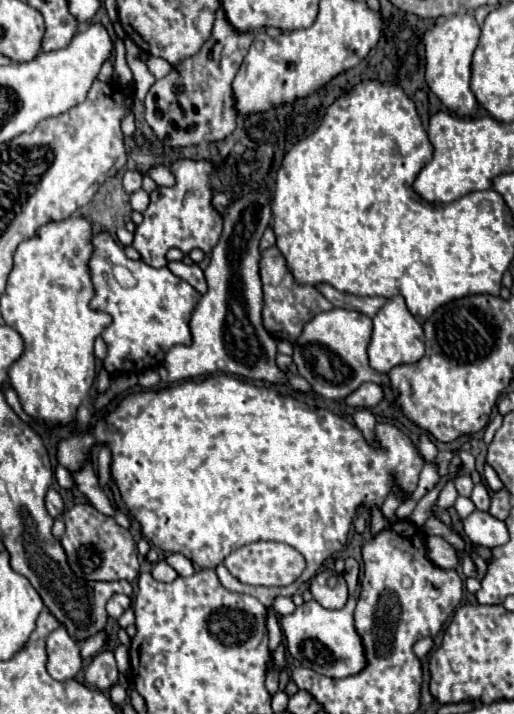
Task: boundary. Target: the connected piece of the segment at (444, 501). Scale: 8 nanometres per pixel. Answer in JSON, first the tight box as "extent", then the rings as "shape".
{"extent":[436,480,458,510],"shape":[[[450,480],[450,482],[448,482],[448,484],[446,484],[446,486],[441,490],[436,506],[442,508],[442,510],[448,510],[448,508],[455,503],[457,498],[458,492],[456,492],[456,488],[454,488],[454,482]]]}

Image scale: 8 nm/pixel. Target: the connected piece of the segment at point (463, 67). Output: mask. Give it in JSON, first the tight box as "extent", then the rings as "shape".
{"extent":[424,14,480,116],"shape":[[[456,14],[436,22],[424,36],[426,44],[426,82],[430,90],[442,100],[442,104],[458,116],[472,116],[480,104],[470,90],[472,76],[472,54],[480,40],[480,26],[472,14]]]}

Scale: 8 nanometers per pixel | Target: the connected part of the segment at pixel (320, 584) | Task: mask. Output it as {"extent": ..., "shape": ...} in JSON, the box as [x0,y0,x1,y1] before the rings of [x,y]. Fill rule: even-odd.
{"extent":[310,570,348,610],"shape":[[[322,570],[320,574],[316,574],[314,580],[310,582],[310,592],[318,604],[330,610],[342,608],[348,598],[346,580],[342,574],[334,570]]]}

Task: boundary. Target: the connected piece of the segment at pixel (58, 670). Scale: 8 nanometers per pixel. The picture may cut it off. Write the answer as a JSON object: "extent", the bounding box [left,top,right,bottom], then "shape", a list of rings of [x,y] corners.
{"extent":[46,626,82,682],"shape":[[[62,626],[48,634],[46,652],[48,652],[46,668],[54,680],[60,680],[60,682],[70,680],[82,668],[80,644],[74,642],[72,636]]]}

